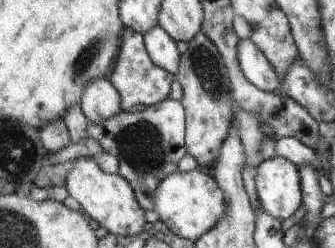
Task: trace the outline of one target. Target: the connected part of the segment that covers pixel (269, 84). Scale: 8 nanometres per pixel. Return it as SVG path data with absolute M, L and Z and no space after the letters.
M249 38L240 40L239 46L240 68L243 69L244 76L256 88L264 92L273 92L280 88L280 80L274 72L274 68L264 53L256 48L256 44Z

